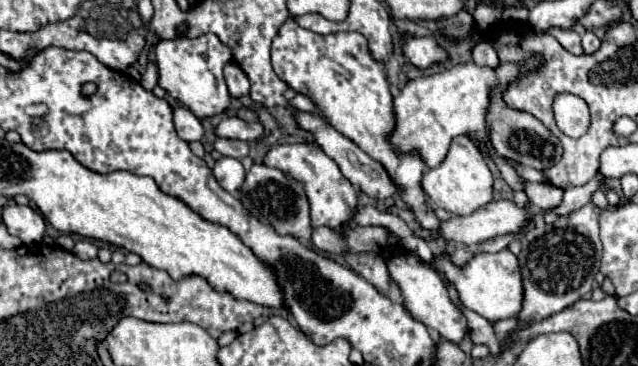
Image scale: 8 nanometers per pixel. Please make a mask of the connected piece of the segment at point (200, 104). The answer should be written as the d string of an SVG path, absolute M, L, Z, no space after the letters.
M199 35L195 39L161 39L155 47L159 85L179 99L195 117L215 117L229 109L231 93L223 79L223 65L231 61L231 51L219 43L217 35Z

